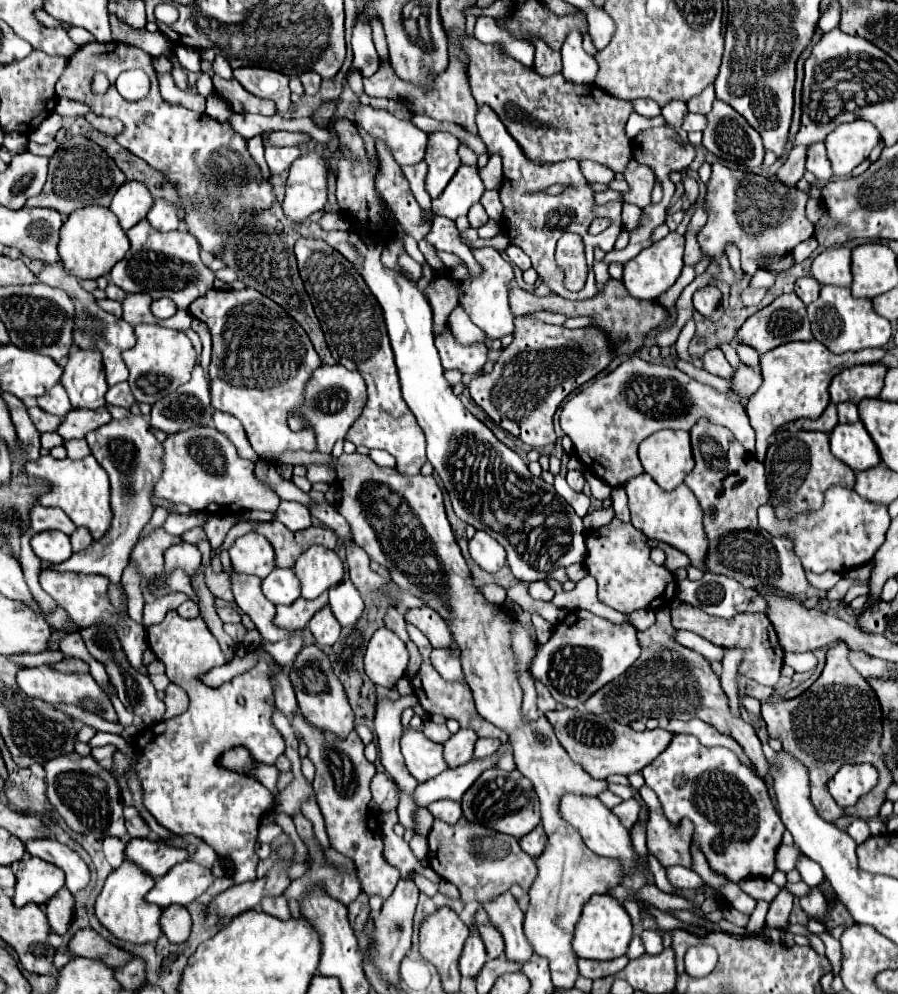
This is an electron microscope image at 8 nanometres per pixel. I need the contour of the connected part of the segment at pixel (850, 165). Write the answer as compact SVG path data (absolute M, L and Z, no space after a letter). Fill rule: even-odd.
M854 119L852 123L838 125L826 139L828 159L836 177L850 177L852 169L868 159L870 151L880 141L878 129L864 119Z

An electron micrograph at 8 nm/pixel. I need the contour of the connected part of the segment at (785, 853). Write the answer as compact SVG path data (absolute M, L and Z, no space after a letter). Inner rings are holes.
M780 845L778 855L776 855L776 867L784 873L792 871L796 867L796 861L800 859L800 851L796 847L788 847L788 845Z

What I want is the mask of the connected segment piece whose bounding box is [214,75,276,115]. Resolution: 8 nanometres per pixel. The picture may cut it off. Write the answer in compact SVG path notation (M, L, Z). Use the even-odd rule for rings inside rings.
M214 75L214 91L230 103L234 113L260 113L260 115L274 115L276 105L274 101L254 97L248 93L236 79L222 79Z

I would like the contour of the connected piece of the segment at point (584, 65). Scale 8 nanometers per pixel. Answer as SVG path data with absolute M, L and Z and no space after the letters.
M570 31L562 47L564 77L578 85L592 85L598 73L598 63L582 49L582 37L578 31Z

